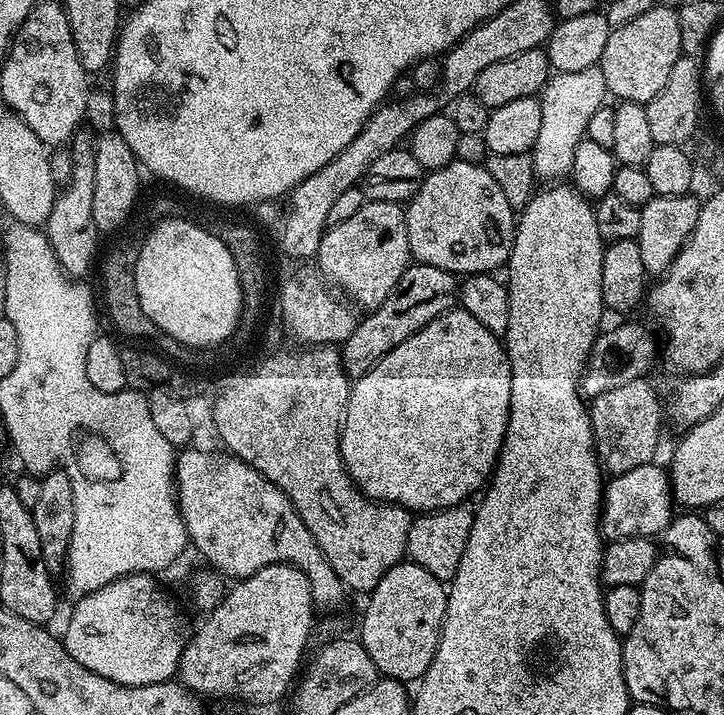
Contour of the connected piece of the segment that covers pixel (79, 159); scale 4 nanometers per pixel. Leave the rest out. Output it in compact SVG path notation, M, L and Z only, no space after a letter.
M88 126L81 127L72 135L72 177L65 188L63 185L59 189L46 225L46 235L50 246L54 246L54 254L58 254L58 262L73 278L84 278L91 268L93 271L94 261L97 259L96 247L102 239L94 222L94 158L97 139L97 133L92 133Z

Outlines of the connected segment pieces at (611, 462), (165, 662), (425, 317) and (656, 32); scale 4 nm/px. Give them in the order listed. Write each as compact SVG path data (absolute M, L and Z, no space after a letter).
M641 378L626 382L626 386L618 386L601 396L591 397L590 422L594 434L596 456L599 458L603 471L612 476L621 476L623 472L634 470L636 466L651 464L657 459L656 447L660 444L660 412L662 416L662 400L656 397L656 388L651 379Z
M136 572L79 597L62 631L64 648L86 670L126 686L150 686L173 679L190 639L188 620L155 575Z
M409 263L402 278L398 278L398 286L394 286L386 302L382 302L382 306L371 309L365 315L368 317L365 320L363 317L357 323L354 334L350 334L350 338L346 338L346 342L340 348L340 357L346 374L350 378L366 374L383 356L390 354L394 346L402 346L402 342L406 342L410 334L418 334L422 326L438 318L443 312L449 312L457 307L457 304L458 280L453 273L438 270L438 266Z
M653 6L627 26L609 31L606 50L602 50L598 66L602 70L602 78L606 78L609 93L617 96L617 101L629 100L646 105L658 90L662 90L662 86L666 86L670 70L674 70L674 62L678 62L681 54L676 9Z

